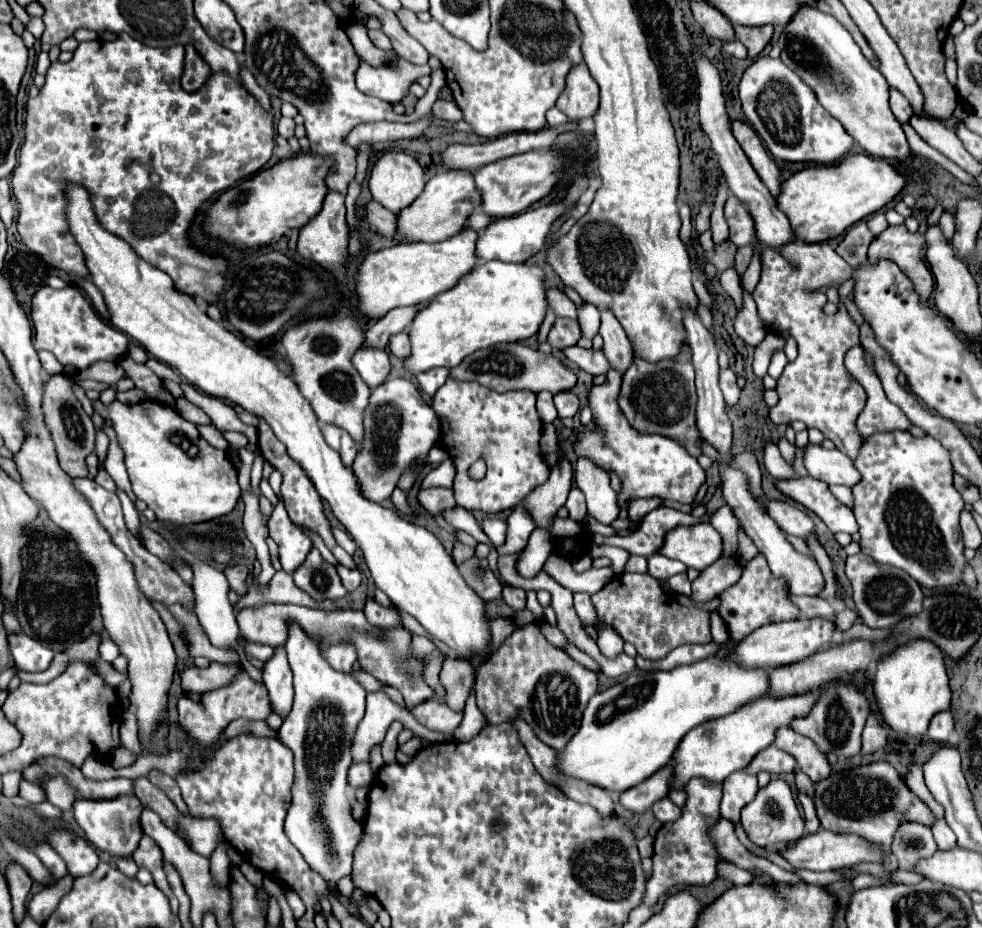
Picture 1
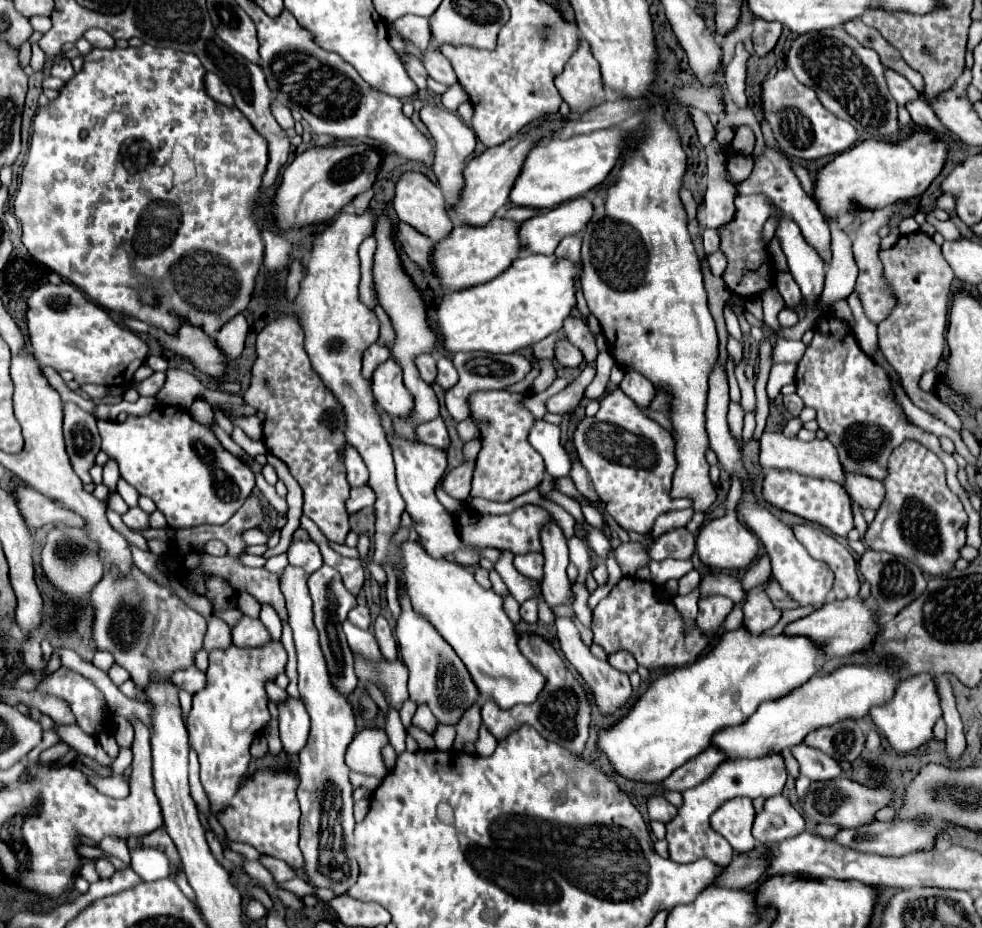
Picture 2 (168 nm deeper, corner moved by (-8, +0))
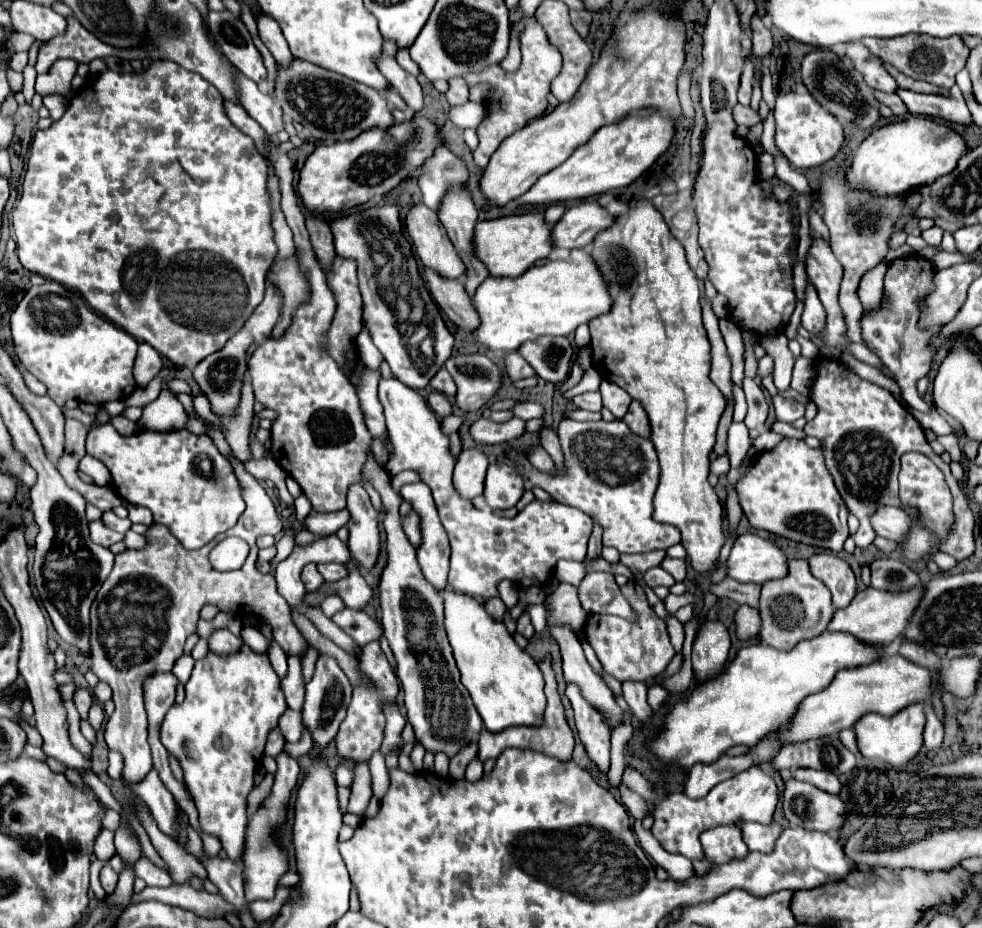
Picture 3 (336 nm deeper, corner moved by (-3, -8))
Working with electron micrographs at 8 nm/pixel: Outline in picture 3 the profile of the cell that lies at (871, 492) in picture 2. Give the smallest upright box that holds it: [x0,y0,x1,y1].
[872,506,910,542]

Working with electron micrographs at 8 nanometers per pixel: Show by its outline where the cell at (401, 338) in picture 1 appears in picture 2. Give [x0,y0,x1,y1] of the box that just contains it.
[415,354,437,384]

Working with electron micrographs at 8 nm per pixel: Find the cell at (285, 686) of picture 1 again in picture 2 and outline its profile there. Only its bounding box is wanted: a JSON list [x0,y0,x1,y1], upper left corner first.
[277,696,309,754]

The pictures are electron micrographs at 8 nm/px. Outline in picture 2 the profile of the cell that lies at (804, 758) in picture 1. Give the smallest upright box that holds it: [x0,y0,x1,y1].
[791,744,841,780]

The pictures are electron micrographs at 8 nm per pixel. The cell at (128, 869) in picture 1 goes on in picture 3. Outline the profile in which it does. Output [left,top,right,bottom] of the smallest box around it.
[94,828,116,862]

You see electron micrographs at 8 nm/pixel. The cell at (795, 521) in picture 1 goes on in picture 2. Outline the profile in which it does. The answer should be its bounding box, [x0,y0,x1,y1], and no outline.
[791,524,861,600]

